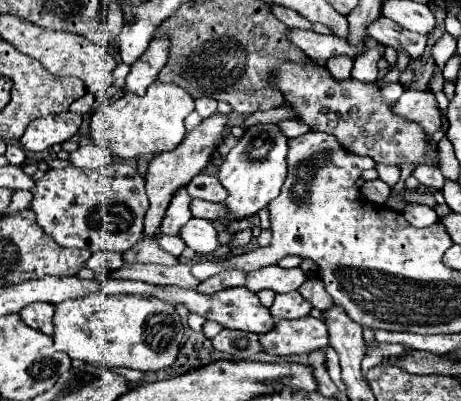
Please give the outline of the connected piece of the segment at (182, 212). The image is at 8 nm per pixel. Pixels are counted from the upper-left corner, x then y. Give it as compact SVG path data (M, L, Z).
M182 187L180 191L176 191L176 195L172 197L170 205L168 205L168 211L166 211L166 217L160 225L160 233L162 235L178 235L180 227L192 217L190 213L190 201L192 197L188 195L186 187Z

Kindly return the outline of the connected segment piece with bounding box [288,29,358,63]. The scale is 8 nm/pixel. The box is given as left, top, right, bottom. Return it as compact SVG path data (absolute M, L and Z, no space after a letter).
M288 29L288 39L298 49L302 49L310 59L326 63L330 57L336 55L350 55L356 57L356 47L348 45L346 39L330 37L330 35L318 35L314 31L302 31L302 29Z

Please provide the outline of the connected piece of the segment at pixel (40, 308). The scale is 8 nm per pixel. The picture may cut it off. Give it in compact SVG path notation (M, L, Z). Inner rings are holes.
M30 303L28 307L22 307L18 311L18 315L28 327L38 329L44 335L52 335L52 331L54 331L54 325L52 325L54 305L50 305L50 303Z

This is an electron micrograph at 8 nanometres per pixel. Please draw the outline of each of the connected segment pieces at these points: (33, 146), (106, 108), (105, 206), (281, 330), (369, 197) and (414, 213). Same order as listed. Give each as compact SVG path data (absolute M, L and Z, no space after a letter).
M66 111L60 115L40 117L26 127L26 133L20 139L20 145L26 151L44 151L56 143L64 143L70 137L74 137L80 125L82 125L80 113Z
M152 83L144 97L122 95L118 101L102 102L93 112L90 119L88 136L94 145L106 149L118 159L134 159L140 155L158 155L164 151L176 149L184 135L184 119L194 111L194 99L178 85L170 83Z
M110 163L90 171L80 171L78 167L48 169L30 193L30 209L36 215L36 223L60 247L78 247L92 253L124 253L142 237L148 197L144 191L144 179L138 175L136 167L128 163Z
M286 319L276 321L274 329L260 335L260 345L270 355L300 355L328 345L328 329L320 319Z
M380 179L366 181L360 191L362 191L362 199L366 203L374 203L374 205L384 205L384 199L388 195L392 195L392 189L384 181L380 181Z
M408 205L402 215L406 217L406 221L414 227L430 227L432 223L438 221L438 215L432 207L426 205Z

